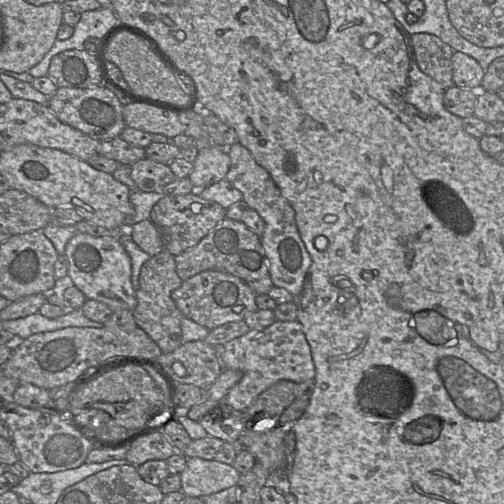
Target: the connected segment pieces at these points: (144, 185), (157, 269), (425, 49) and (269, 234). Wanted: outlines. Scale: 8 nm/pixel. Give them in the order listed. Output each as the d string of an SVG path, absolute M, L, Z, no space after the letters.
M148 157L131 165L131 178L138 190L158 192L173 182L176 177L168 164L155 162Z
M167 250L151 256L141 267L138 289L136 294L136 306L133 309L133 317L136 325L158 345L162 353L169 353L178 348L182 342L181 320L184 317L172 300L172 292L183 281L176 272L175 256Z
M416 33L410 35L410 41L420 70L445 89L453 86L451 56L454 50L433 34Z
M236 142L227 148L227 152L230 157L230 168L226 179L242 193L242 202L246 207L254 209L264 220L261 243L267 258L271 280L274 286L284 288L294 297L298 297L311 265L311 256L300 238L295 222L295 211L267 170L255 161L248 149Z

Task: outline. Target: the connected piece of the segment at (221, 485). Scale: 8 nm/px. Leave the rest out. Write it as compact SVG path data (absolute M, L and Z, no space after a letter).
M192 457L187 458L180 479L185 496L199 498L237 485L240 473L232 465Z

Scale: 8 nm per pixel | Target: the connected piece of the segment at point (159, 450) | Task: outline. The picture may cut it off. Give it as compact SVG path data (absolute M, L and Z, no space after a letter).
M155 432L137 439L128 447L126 461L136 467L149 460L167 460L175 448L164 432Z

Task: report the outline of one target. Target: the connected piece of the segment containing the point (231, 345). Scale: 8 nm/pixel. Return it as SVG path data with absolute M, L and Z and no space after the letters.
M276 320L264 330L250 330L223 346L214 346L222 362L222 371L231 369L243 373L241 380L227 393L224 403L238 411L245 411L262 392L280 380L301 383L314 379L315 365L305 337L298 320Z

